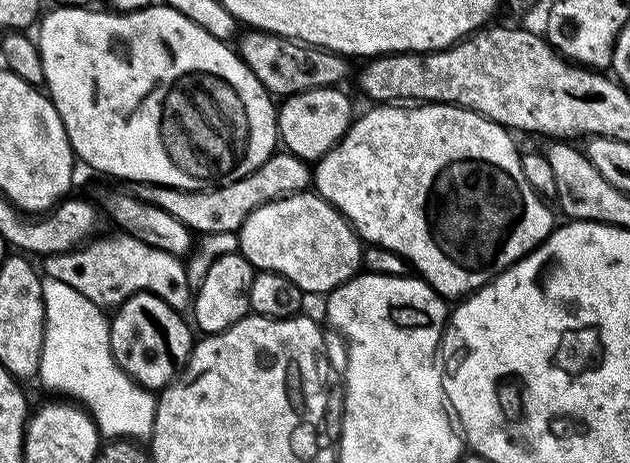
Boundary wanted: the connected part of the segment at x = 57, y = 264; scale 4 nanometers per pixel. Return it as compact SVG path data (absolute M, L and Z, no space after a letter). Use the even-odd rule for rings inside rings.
M97 236L81 245L79 249L43 258L43 276L53 277L58 279L58 283L74 287L74 291L86 295L86 299L101 307L120 305L135 293L153 293L158 295L158 299L170 303L170 307L181 311L191 306L194 285L193 282L188 282L188 273L184 270L185 262L181 258L166 251L158 251L158 247L150 247L133 237L115 236Z

